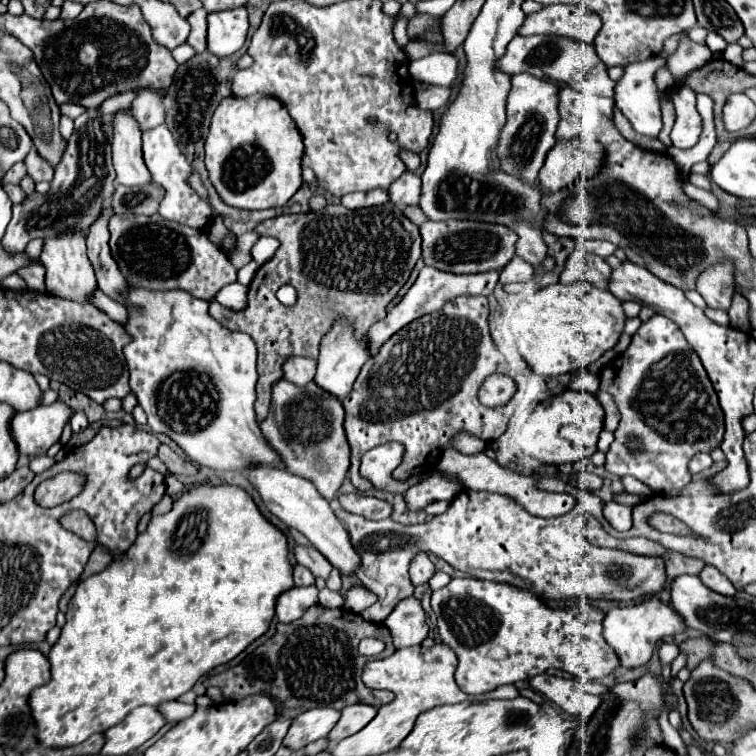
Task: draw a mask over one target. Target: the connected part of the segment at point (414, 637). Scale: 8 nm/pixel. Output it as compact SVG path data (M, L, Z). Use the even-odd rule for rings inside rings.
M413 597L399 601L383 623L391 631L395 649L421 645L429 633L429 627L425 623L425 611L421 609L419 601Z

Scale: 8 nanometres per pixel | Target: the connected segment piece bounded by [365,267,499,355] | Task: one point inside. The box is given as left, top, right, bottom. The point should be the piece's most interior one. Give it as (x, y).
(433, 289)

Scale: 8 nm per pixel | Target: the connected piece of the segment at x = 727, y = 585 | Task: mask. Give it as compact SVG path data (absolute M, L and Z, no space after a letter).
M705 565L705 569L701 571L701 581L709 587L709 589L713 589L713 591L717 591L717 593L721 593L721 595L727 595L727 597L733 597L733 595L737 595L737 589L733 587L733 583L719 571L719 569L715 569L715 567L711 567L711 565Z

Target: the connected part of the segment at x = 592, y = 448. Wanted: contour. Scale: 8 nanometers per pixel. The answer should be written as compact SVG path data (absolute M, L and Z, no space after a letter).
M567 389L555 395L551 401L543 401L537 405L537 409L531 413L529 421L519 433L517 447L525 455L535 457L543 463L561 465L579 461L597 451L597 439L603 429L603 417L605 411L593 393Z

